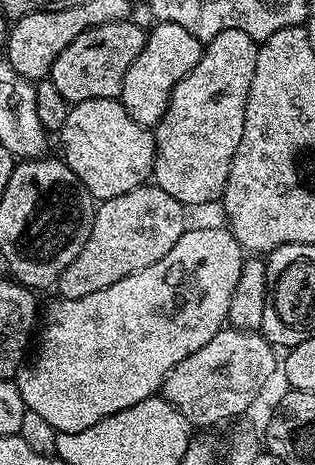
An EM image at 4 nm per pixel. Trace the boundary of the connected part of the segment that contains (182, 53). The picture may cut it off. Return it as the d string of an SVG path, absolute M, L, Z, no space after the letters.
M159 22L154 26L155 29L147 32L141 54L133 58L133 66L129 66L129 74L125 74L121 94L117 97L119 103L125 106L129 118L148 130L161 122L177 82L181 82L181 78L185 78L185 74L197 66L205 47L204 41L193 38L189 30L173 22Z

